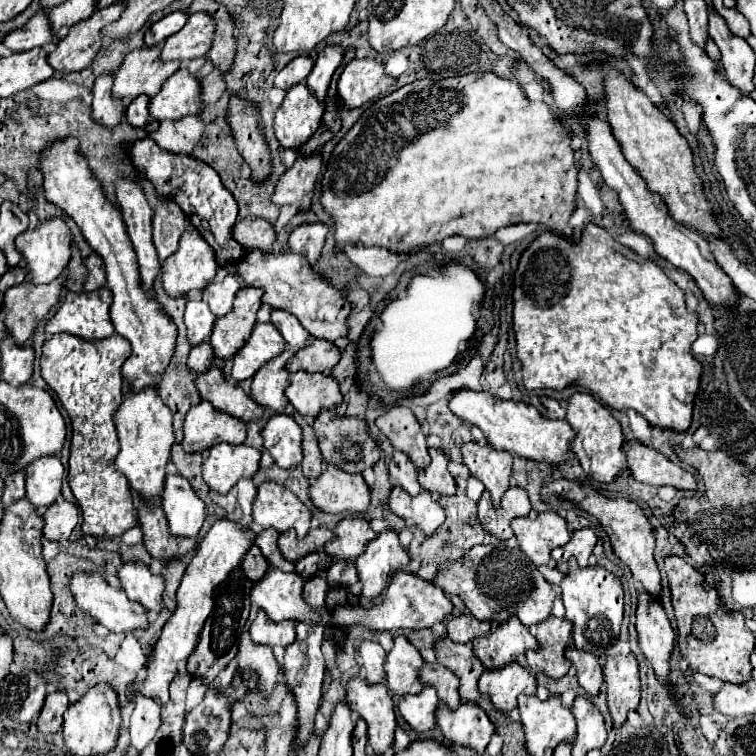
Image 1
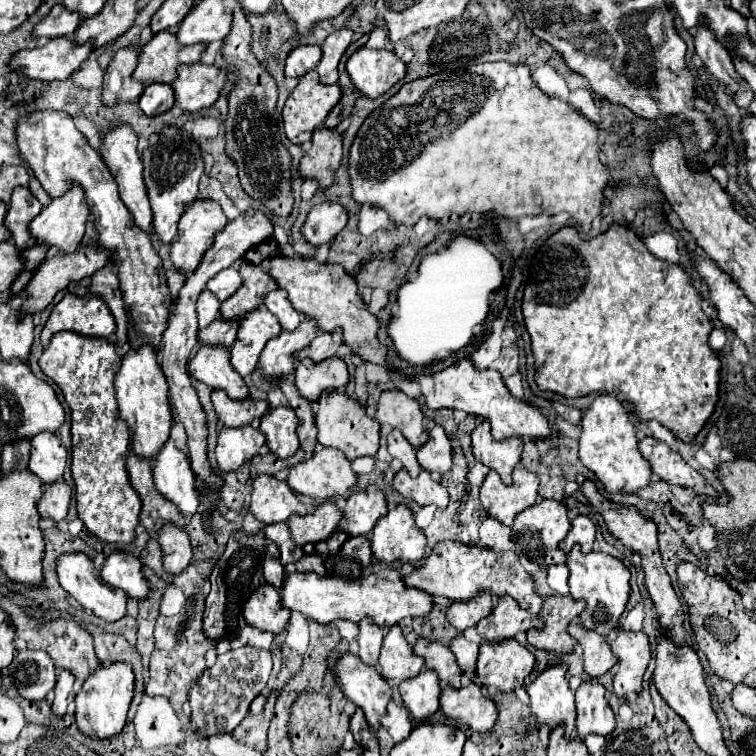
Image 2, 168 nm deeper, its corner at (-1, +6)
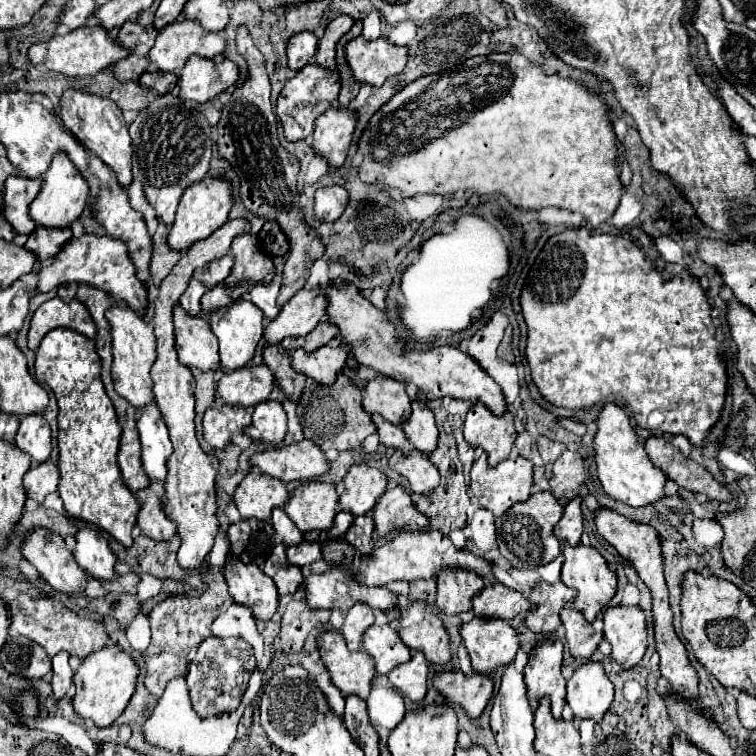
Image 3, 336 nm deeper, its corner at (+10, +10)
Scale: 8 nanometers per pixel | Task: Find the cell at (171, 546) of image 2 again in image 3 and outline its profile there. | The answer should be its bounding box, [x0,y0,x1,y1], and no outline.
[136,481,176,541]

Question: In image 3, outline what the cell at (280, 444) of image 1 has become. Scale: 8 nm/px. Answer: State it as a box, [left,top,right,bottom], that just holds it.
[244,401,286,445]

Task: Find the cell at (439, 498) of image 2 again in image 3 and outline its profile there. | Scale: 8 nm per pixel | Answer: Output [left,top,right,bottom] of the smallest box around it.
[390,449,440,493]

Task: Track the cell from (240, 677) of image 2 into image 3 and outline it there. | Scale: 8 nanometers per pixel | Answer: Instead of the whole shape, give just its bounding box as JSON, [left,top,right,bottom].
[188,637,256,717]

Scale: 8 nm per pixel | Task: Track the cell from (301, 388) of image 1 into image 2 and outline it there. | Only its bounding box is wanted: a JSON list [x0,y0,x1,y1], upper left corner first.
[295,357,349,403]

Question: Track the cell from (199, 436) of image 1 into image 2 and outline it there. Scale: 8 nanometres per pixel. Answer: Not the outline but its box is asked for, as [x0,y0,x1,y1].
[211,391,267,427]

